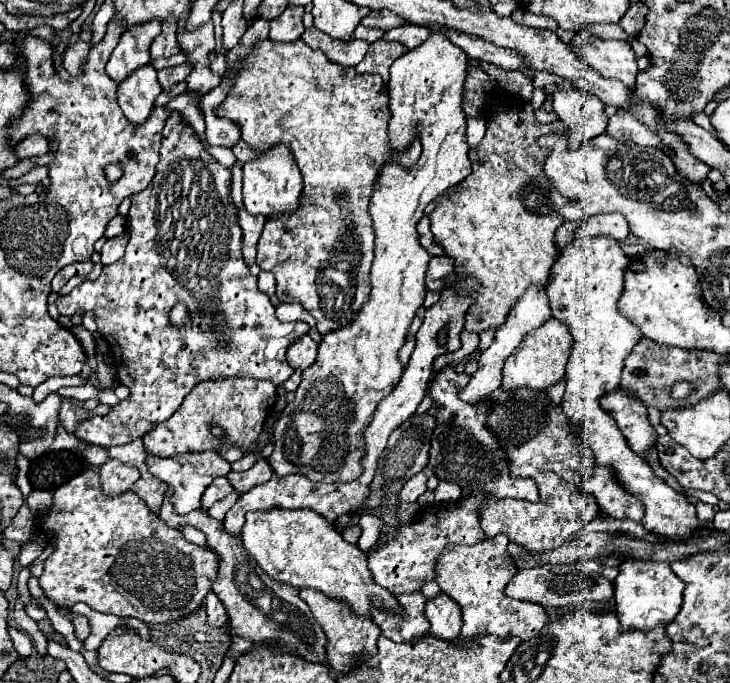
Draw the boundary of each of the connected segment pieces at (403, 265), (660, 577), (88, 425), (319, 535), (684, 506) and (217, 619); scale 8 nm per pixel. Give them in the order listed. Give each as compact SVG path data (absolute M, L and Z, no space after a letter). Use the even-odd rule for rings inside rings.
M430 32L430 38L428 38L428 40L426 40L426 42L422 42L422 44L420 44L420 46L416 46L416 48L412 48L412 50L408 50L408 52L406 52L406 54L402 54L402 56L400 56L400 58L398 58L398 60L396 60L396 62L394 62L394 64L392 64L392 66L390 66L390 80L388 80L388 90L390 90L390 110L392 110L392 122L390 122L390 124L388 124L388 134L390 134L390 144L392 144L392 146L394 146L394 148L396 148L396 150L406 150L406 146L408 146L408 144L410 144L410 142L412 142L412 138L414 138L414 136L416 136L416 134L420 134L420 142L422 142L422 156L420 156L420 160L418 160L418 164L416 164L416 166L414 166L414 168L410 168L410 170L406 170L406 168L402 168L402 166L398 166L398 164L390 164L390 166L388 166L388 164L386 164L386 166L384 166L384 168L382 168L382 174L380 174L380 180L378 180L378 184L376 184L376 186L374 186L374 194L372 194L372 200L370 200L370 216L372 216L372 222L374 222L374 230L376 230L376 250L374 250L374 254L376 254L376 256L374 256L374 262L372 262L372 270L370 270L370 282L372 282L372 294L370 294L370 300L368 300L368 302L366 302L366 304L364 304L364 306L362 306L362 314L358 314L358 316L356 316L356 320L354 320L354 322L352 322L352 326L346 326L346 328L340 328L340 330L334 330L334 332L328 332L328 334L324 334L324 336L322 336L322 342L320 342L320 348L318 348L318 358L316 358L316 362L314 362L314 364L312 364L312 366L310 366L310 368L308 368L308 370L304 370L304 372L302 372L302 382L300 382L300 386L298 386L298 390L296 390L296 398L294 398L294 402L292 402L292 404L288 404L288 406L286 406L286 408L284 408L284 410L282 410L282 414L280 414L280 418L278 418L278 422L276 422L276 426L274 426L274 452L272 452L272 454L270 454L270 466L272 466L272 468L274 468L274 472L276 472L276 474L278 474L278 476L288 476L288 474L298 474L298 472L300 472L300 474L304 474L304 476L308 476L308 478L310 478L310 480L314 480L314 482L350 482L350 480L354 480L354 478L356 478L356 476L358 476L358 474L360 474L360 458L362 458L362 454L364 454L364 430L366 430L366 428L368 428L368 422L372 422L372 414L374 414L374 410L376 410L376 406L378 406L378 402L380 402L380 400L382 400L382 398L386 398L386 396L388 396L388 394L390 394L390 392L392 392L392 388L394 388L394 386L396 386L396 384L398 384L398 380L400 380L400 376L402 376L402 364L400 364L400 360L398 360L398 350L400 350L400 348L402 348L402 344L404 344L404 342L406 342L406 332L408 332L408 328L410 328L410 322L412 322L412 318L414 318L414 316L416 316L416 310L418 310L418 308L420 308L420 306L422 306L422 302L424 302L424 298L426 298L426 284L424 284L424 274L426 274L426 266L428 266L428 260L430 260L430 254L428 254L428 252L426 252L426 250L424 250L424 246L422 246L422 244L420 244L420 234L418 234L418 230L416 230L416 224L418 224L418 222L420 222L420 218L422 218L422 216L424 216L424 208L426 208L426 206L428 206L428 204L430 204L430 202L432 202L432 200L436 200L436 198L438 198L438 196L442 196L442 194L444 194L444 192L446 192L446 190L448 190L448 188L452 188L452 186L456 186L456 184L460 184L460 182L462 182L462 180L464 180L464 178L466 178L466 176L468 176L468 174L470 174L470 172L472 172L472 164L470 164L470 158L468 158L468 150L470 150L470 148L468 148L468 144L467 144L467 143L466 143L466 114L464 114L464 106L462 106L462 104L464 104L464 82L466 82L466 76L468 76L468 68L470 68L470 58L468 58L468 56L466 56L466 54L464 54L464 52L462 52L462 50L460 50L460 46L456 46L456 44L454 44L454 42L450 42L450 38L448 38L448 36L444 36L444 34L442 34L442 32ZM320 380L322 380L322 382L332 382L332 384L336 384L336 386L322 386L322 382L320 382ZM316 382L320 382L320 386L314 386L314 384L316 384Z
M624 558L620 564L620 574L614 580L614 600L616 600L616 616L620 620L622 630L642 630L648 632L660 624L672 622L682 606L684 582L670 570L668 564L640 560L640 558Z
M172 112L166 120L166 126L162 130L162 148L160 148L160 162L156 166L156 176L152 178L150 186L138 194L132 194L130 200L132 200L132 206L128 210L128 220L126 220L126 232L128 232L128 244L126 244L126 254L114 262L114 264L108 264L104 266L102 274L96 278L96 280L84 280L82 284L78 284L70 294L66 296L60 296L56 300L56 306L60 310L62 316L72 316L76 310L82 310L82 312L88 312L88 310L94 310L96 312L96 324L98 324L98 332L102 334L102 338L108 342L110 346L110 354L114 358L114 364L116 364L116 372L118 372L118 380L122 384L126 384L130 388L130 396L126 400L122 400L120 404L112 406L112 410L102 416L102 418L92 418L92 420L86 420L82 422L78 428L76 428L76 436L82 438L82 440L88 440L92 444L98 444L102 448L110 448L110 446L118 446L118 444L128 444L140 436L144 436L148 430L152 430L156 424L168 420L176 410L178 406L182 404L184 396L202 380L208 380L208 378L228 378L228 376L250 376L250 378L264 378L264 380L270 380L274 382L276 386L280 386L282 382L286 382L292 374L294 374L294 368L288 366L288 360L286 360L286 352L288 352L288 346L292 346L292 342L296 342L296 338L300 338L300 334L308 334L310 326L306 322L280 322L274 314L274 306L268 298L268 294L260 292L258 290L258 280L256 276L250 274L250 268L248 264L244 262L242 258L242 250L240 250L240 244L242 244L242 230L238 226L238 210L230 198L230 184L232 184L232 174L230 170L226 170L224 166L218 164L216 158L212 158L208 154L208 150L204 148L204 142L198 138L198 134L194 132L194 128L184 122L182 114L180 112ZM176 302L184 302L188 308L190 308L190 314L192 314L192 322L190 326L184 326L182 330L172 326L168 322L168 308L172 308Z
M266 510L250 512L242 526L242 542L260 568L276 582L302 588L314 588L336 602L344 602L358 616L370 616L372 608L402 614L400 602L390 590L374 582L364 552L344 542L340 532L320 514L310 510Z
M614 238L572 240L560 254L562 256L550 270L548 300L552 316L564 322L574 336L574 348L566 366L566 392L562 396L562 410L572 432L578 432L582 444L592 450L596 466L608 468L622 490L642 500L642 526L646 530L680 540L688 538L696 528L714 528L712 524L700 524L694 504L690 504L684 494L672 490L654 474L652 466L646 464L644 458L636 456L628 448L616 420L600 406L600 398L620 386L624 358L628 358L632 346L636 346L642 336L616 306L624 290L624 270L628 266L628 258L620 248L620 242Z
M212 590L206 596L206 612L208 612L208 624L210 626L226 626L228 624L224 604L220 602L220 598Z

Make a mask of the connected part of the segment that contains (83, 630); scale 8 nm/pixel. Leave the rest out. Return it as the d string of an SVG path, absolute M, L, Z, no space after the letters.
M74 616L72 624L74 624L74 630L76 630L76 638L84 642L88 638L88 634L90 634L90 626L88 626L86 616Z

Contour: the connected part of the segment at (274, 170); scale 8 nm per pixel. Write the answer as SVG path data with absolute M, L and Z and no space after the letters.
M274 146L254 162L244 164L244 206L250 214L262 214L266 218L274 214L292 214L292 210L300 206L300 196L302 174L286 146Z

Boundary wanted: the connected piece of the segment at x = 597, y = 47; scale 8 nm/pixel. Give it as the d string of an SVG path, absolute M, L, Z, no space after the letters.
M592 38L578 50L578 54L604 78L616 78L624 86L634 88L640 70L636 64L636 54L628 42Z

